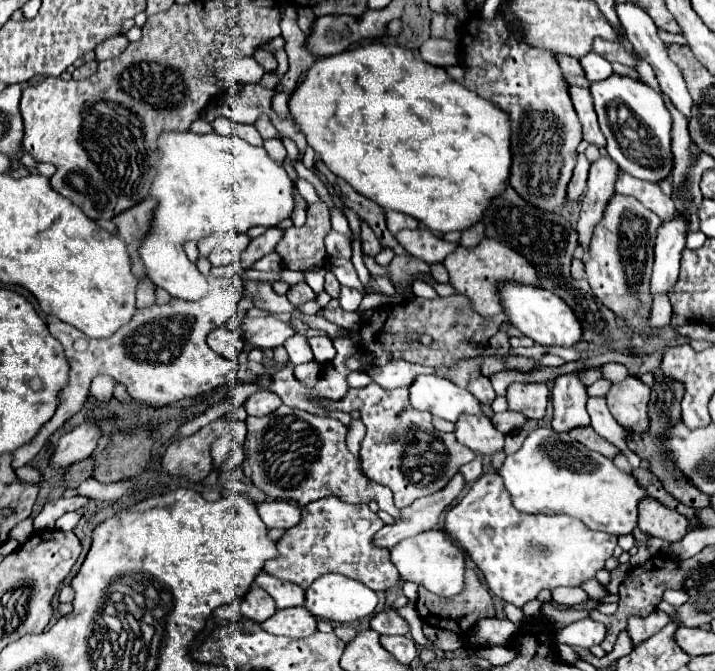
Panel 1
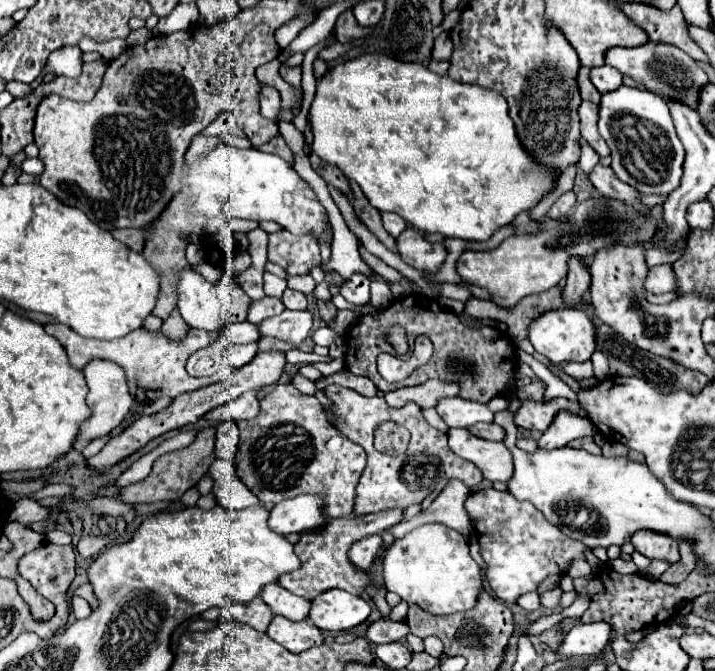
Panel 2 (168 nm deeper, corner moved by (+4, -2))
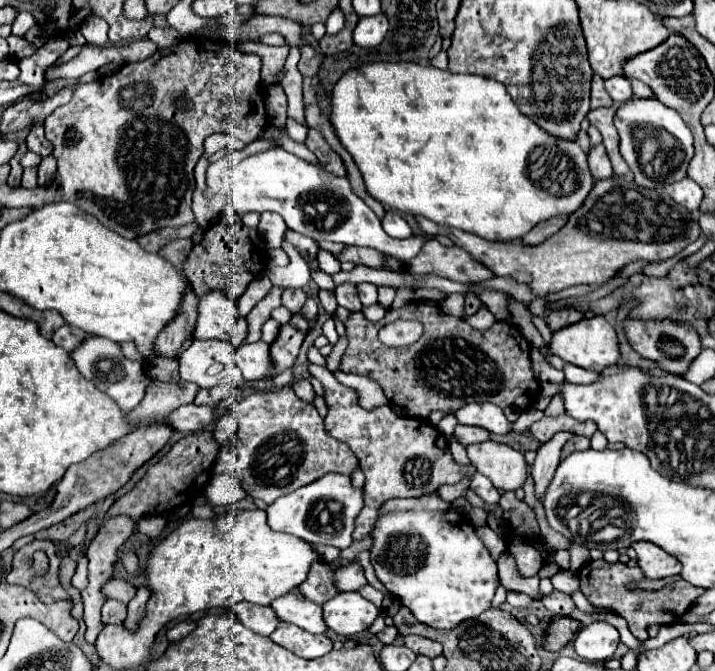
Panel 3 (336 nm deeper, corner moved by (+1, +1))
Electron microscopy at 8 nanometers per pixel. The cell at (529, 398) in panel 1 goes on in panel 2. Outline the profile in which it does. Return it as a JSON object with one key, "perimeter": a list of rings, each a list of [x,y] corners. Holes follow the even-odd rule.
{"perimeter":[[[554,398],[548,404],[526,400],[526,402],[522,402],[520,410],[516,412],[514,422],[516,422],[516,426],[526,428],[526,430],[546,432],[546,428],[554,422],[554,416],[558,412],[574,412],[576,416],[586,416],[586,412],[578,406],[578,402],[572,402],[566,398]]]}

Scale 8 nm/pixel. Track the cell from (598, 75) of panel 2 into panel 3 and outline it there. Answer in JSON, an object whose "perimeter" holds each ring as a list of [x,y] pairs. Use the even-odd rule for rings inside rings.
{"perimeter":[[[613,75],[613,77],[605,79],[605,89],[607,89],[607,93],[611,95],[611,99],[615,103],[621,103],[621,101],[627,101],[629,97],[633,97],[631,83],[623,75]]]}

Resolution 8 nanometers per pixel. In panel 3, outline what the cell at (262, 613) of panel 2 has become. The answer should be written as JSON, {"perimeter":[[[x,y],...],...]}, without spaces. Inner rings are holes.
{"perimeter":[[[241,601],[233,607],[233,611],[237,613],[239,621],[247,629],[251,629],[259,635],[265,635],[265,637],[271,635],[273,629],[277,629],[277,625],[279,625],[279,619],[269,605],[255,605],[249,601]]]}

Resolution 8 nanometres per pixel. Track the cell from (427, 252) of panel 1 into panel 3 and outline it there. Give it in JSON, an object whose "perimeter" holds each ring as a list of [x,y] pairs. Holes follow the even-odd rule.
{"perimeter":[[[427,239],[413,261],[405,265],[409,273],[433,273],[457,283],[477,283],[493,277],[489,269],[473,261],[461,247],[445,247],[435,239]]]}

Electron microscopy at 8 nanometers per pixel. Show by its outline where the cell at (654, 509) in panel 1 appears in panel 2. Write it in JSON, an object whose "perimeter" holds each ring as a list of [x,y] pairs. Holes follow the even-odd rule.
{"perimeter":[[[642,530],[642,532],[636,532],[630,542],[636,552],[640,552],[650,560],[666,560],[668,564],[676,564],[680,560],[678,544],[670,536]]]}

